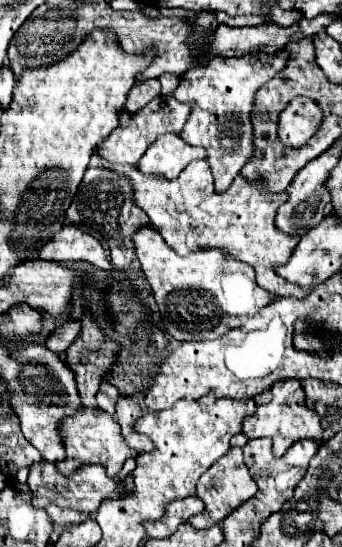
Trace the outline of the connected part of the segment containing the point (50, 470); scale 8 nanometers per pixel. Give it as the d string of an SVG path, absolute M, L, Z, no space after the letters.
M42 460L40 464L32 466L30 476L28 476L28 486L32 490L32 504L36 508L46 508L50 504L56 504L60 508L70 508L70 510L76 510L76 512L94 514L98 510L98 506L112 492L120 492L124 496L126 492L132 490L132 474L128 474L120 482L114 482L112 478L106 476L106 470L102 466L84 466L84 470L78 470L72 476L60 476L60 472L56 470L54 464Z

